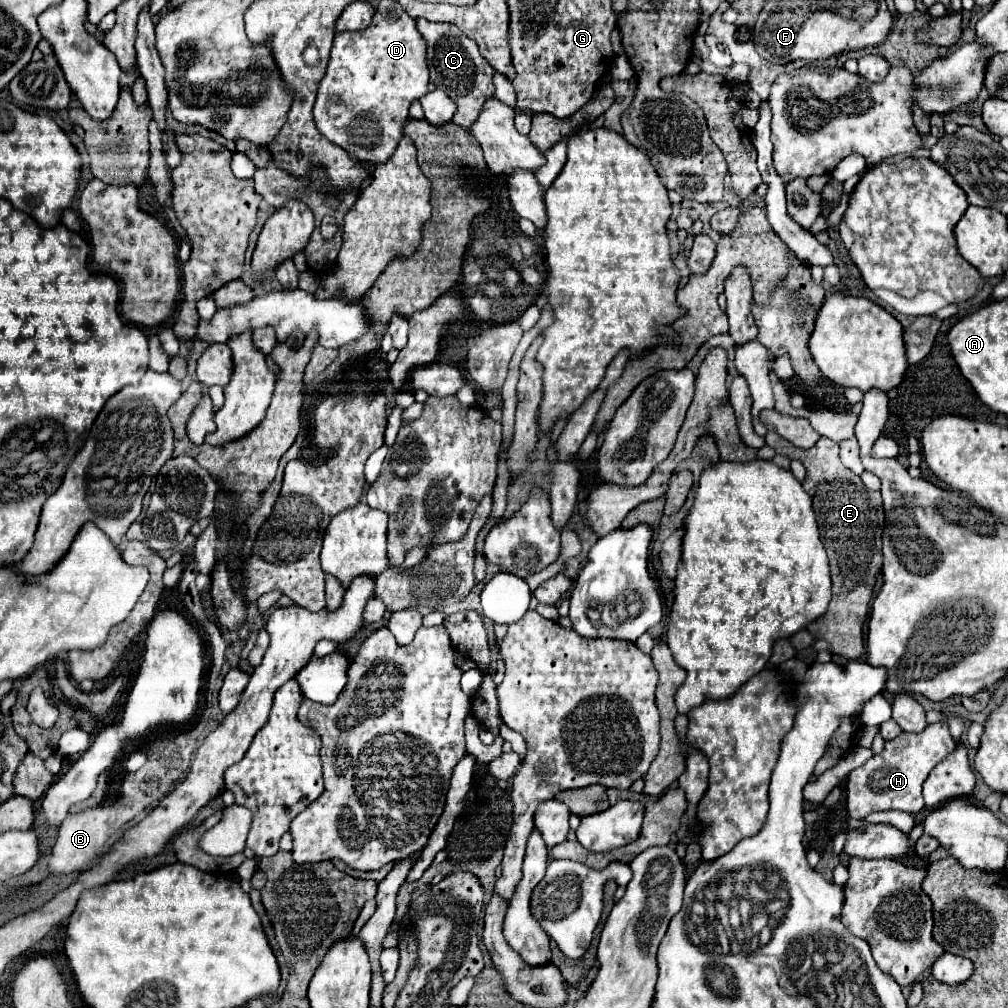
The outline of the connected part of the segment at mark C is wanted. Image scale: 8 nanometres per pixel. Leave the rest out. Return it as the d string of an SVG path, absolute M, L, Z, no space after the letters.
M416 19L416 27L426 39L426 63L434 89L442 89L452 97L452 101L456 103L456 113L452 121L462 129L468 129L478 117L484 101L494 95L494 69L490 67L490 63L486 63L486 59L482 59L478 45L470 41L468 35L462 35L458 27L450 23L434 23L428 19Z

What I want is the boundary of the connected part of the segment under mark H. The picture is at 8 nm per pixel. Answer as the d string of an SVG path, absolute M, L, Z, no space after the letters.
M944 721L928 725L922 733L900 733L898 737L886 741L882 753L868 759L864 765L856 767L848 775L846 785L846 801L848 801L848 815L854 819L864 819L874 811L908 811L918 813L924 809L922 797L922 783L926 775L950 753L958 747L958 741L950 735L948 725Z

